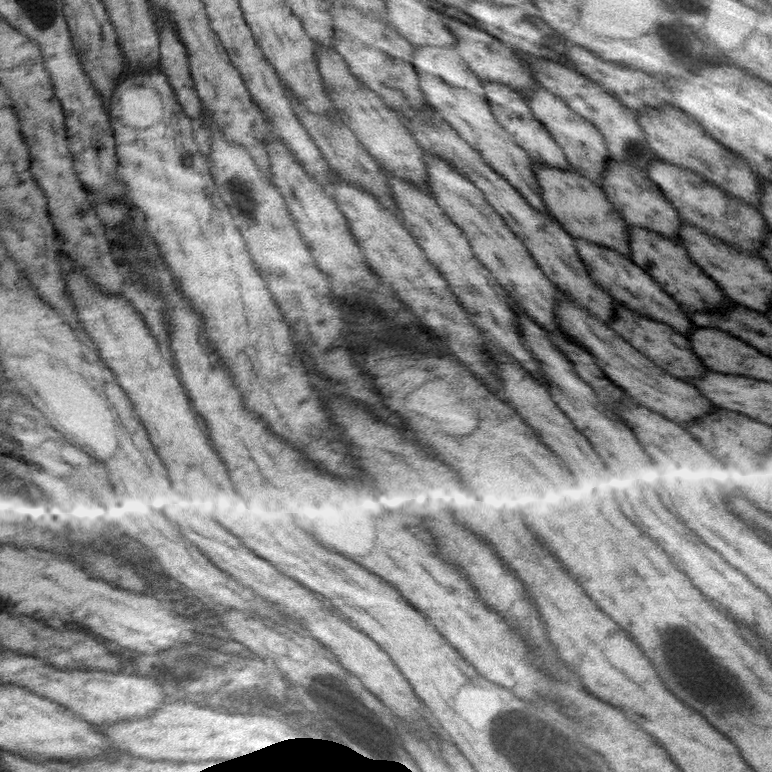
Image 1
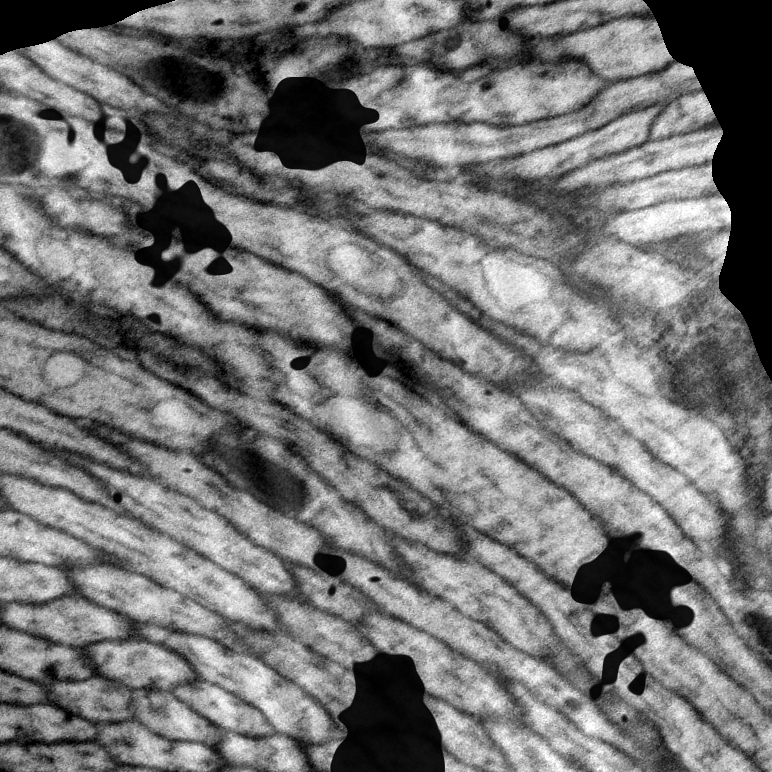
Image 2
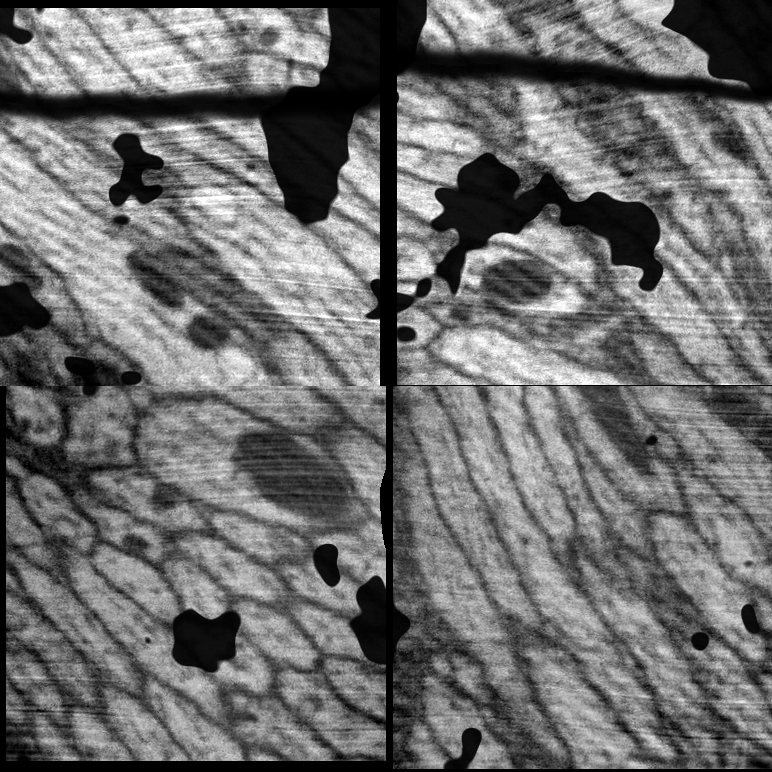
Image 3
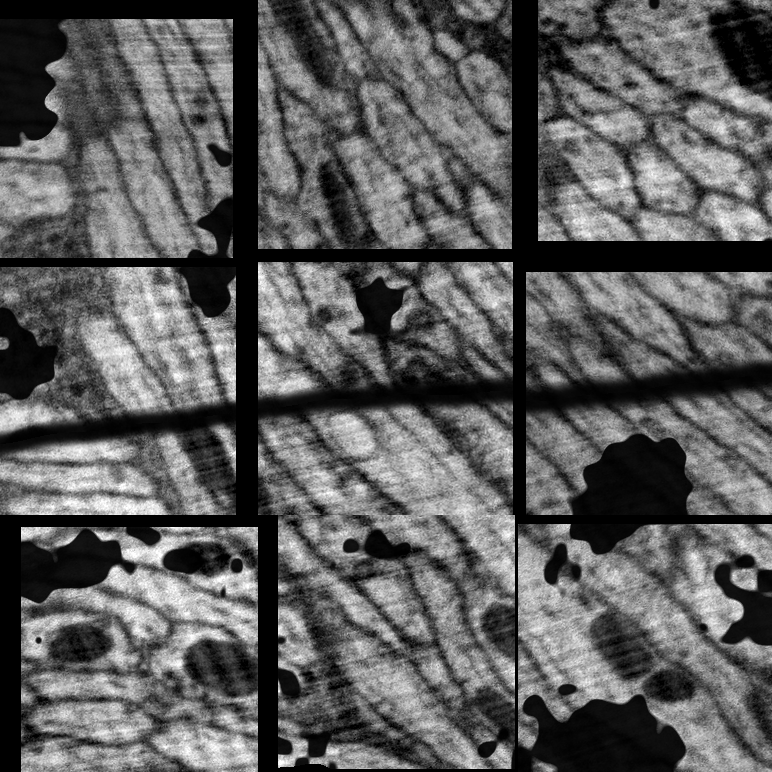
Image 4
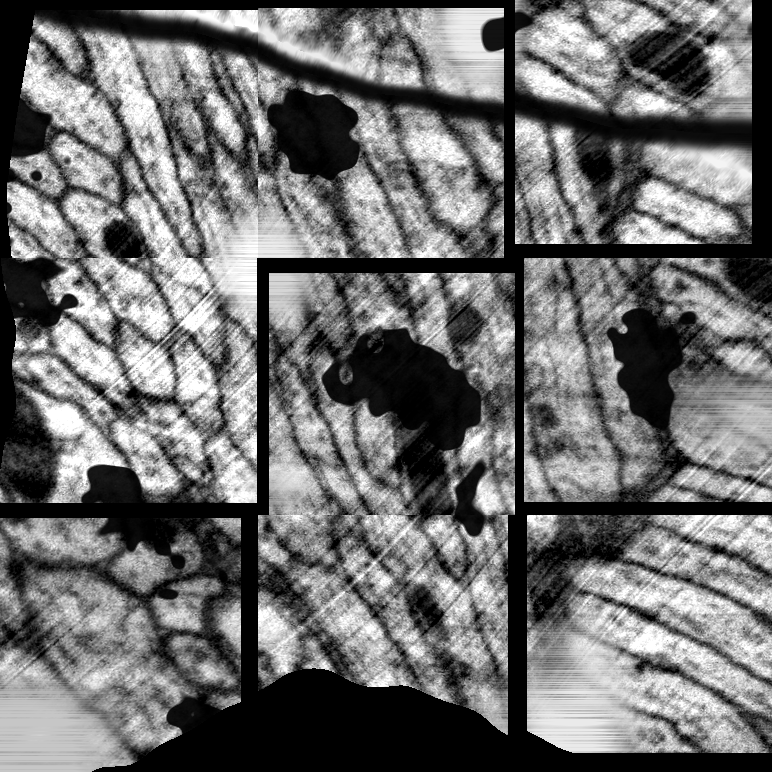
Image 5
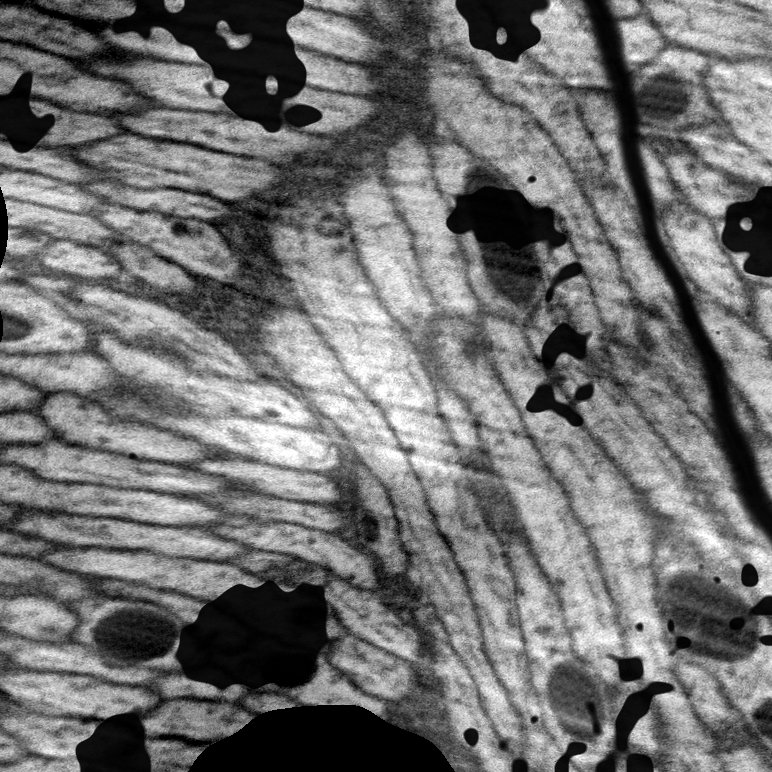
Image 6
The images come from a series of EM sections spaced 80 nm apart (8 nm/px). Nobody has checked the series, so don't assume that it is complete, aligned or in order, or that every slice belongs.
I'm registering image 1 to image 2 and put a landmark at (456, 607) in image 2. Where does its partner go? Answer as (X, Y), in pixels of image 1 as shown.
(263, 124)

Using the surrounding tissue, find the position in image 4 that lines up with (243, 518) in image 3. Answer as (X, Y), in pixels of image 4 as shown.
(703, 92)

